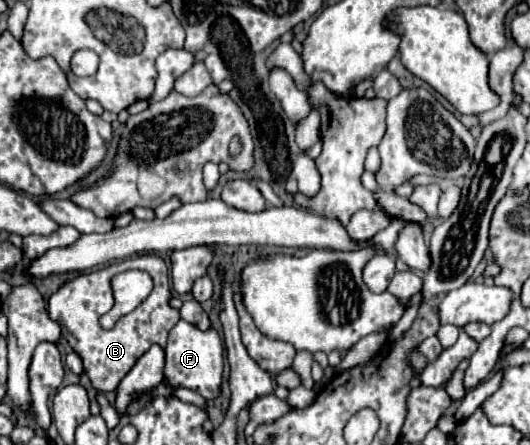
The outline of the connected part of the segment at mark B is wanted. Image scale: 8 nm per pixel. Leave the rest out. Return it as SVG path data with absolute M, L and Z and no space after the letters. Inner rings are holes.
M139 255L139 257L123 259L119 263L111 263L109 267L99 269L99 271L91 271L91 273L79 275L73 281L61 285L59 291L51 295L51 299L47 303L47 311L49 311L49 317L55 323L61 325L61 335L67 339L71 349L81 355L83 367L85 367L87 377L91 379L91 385L99 393L109 393L109 391L117 389L121 379L131 371L131 367L137 363L137 359L151 345L157 343L159 347L165 347L169 329L181 319L179 311L169 305L169 299L171 299L169 271L167 271L163 259L157 257L157 255ZM127 269L143 269L143 271L147 271L153 277L155 287L153 287L151 295L137 309L133 309L131 313L119 317L119 321L115 323L113 329L109 329L109 331L101 329L99 327L99 317L105 311L97 313L99 307L95 305L95 299L103 297L103 299L109 301L109 305L105 301L103 307L111 307L113 299L111 299L111 293L109 293L111 291L109 281L111 281L113 275L117 275L121 271L127 271ZM97 291L105 291L105 293L97 293Z

